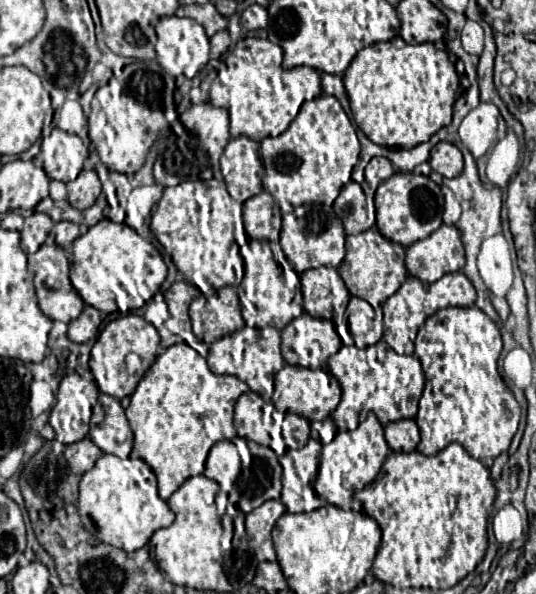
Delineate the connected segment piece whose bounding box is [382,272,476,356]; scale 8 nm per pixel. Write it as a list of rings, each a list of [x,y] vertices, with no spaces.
[[[462,272],[444,274],[440,280],[436,280],[432,284],[426,284],[426,282],[422,282],[414,276],[408,276],[408,280],[400,286],[398,294],[392,294],[384,302],[384,333],[382,340],[386,340],[388,346],[392,350],[396,350],[398,354],[408,354],[410,356],[410,354],[414,354],[416,332],[428,316],[432,316],[440,308],[474,306],[474,302],[476,302],[476,290],[474,290],[472,282]]]

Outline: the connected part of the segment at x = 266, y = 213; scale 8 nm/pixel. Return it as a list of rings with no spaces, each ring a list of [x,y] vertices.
[[[262,190],[244,202],[244,228],[250,238],[268,240],[272,232],[272,206],[274,198]]]

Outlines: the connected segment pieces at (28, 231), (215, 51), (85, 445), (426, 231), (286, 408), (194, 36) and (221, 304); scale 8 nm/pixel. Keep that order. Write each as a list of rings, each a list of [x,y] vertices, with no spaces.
[[[34,212],[24,220],[24,230],[22,230],[22,250],[26,254],[34,254],[48,238],[48,232],[52,230],[54,222],[48,218],[48,214]]]
[[[226,30],[214,34],[210,38],[210,42],[212,42],[212,58],[222,58],[230,48],[230,36],[228,36]]]
[[[84,438],[84,440],[80,440],[80,442],[68,444],[64,456],[66,456],[68,468],[70,468],[74,474],[82,476],[84,472],[88,472],[88,470],[96,464],[96,460],[102,456],[102,450],[100,450],[90,438]]]
[[[396,172],[384,180],[376,190],[376,226],[384,238],[402,244],[404,248],[428,238],[438,226],[442,226],[444,196],[440,186],[424,174]]]
[[[286,364],[274,378],[274,394],[271,400],[277,411],[298,414],[312,422],[312,420],[328,418],[336,410],[340,396],[342,396],[342,390],[334,376],[322,370],[310,370],[310,368]]]
[[[164,16],[156,24],[156,60],[158,64],[170,74],[170,76],[180,76],[184,74],[186,78],[192,79],[208,64],[210,60],[210,42],[204,32],[204,28],[192,20],[192,18],[180,18],[180,16]]]
[[[232,286],[222,288],[221,294],[216,292],[211,297],[201,295],[194,299],[189,306],[189,317],[193,333],[206,344],[212,344],[218,338],[230,334],[232,330],[240,330],[244,326],[242,314],[240,314],[240,302]]]

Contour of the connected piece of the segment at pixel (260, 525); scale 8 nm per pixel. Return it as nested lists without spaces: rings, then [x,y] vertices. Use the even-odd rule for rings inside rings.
[[[268,500],[246,516],[246,532],[258,560],[276,560],[270,532],[284,512],[286,508],[280,500]]]

